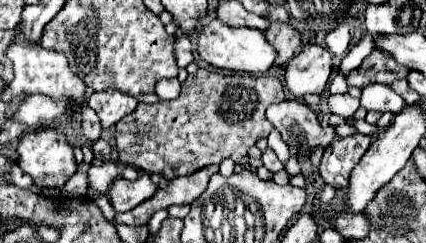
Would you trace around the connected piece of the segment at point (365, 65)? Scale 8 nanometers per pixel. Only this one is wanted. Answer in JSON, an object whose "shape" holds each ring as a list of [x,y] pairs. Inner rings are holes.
{"shape":[[[373,51],[357,69],[357,73],[353,73],[353,81],[347,81],[347,85],[357,85],[359,89],[363,89],[369,83],[385,83],[391,85],[395,79],[403,79],[407,77],[409,69],[403,69],[395,63],[393,57],[389,55],[377,55],[381,51]]]}

